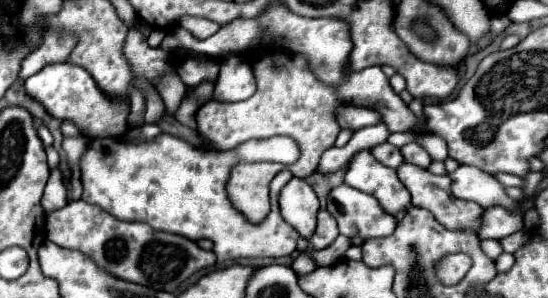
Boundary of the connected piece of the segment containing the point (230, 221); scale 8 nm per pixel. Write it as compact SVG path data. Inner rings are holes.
M159 133L151 141L117 139L93 139L81 157L81 199L103 207L109 215L121 221L141 221L157 231L183 235L191 241L211 239L219 265L227 265L239 259L255 257L283 257L295 251L299 233L289 227L279 215L277 195L281 187L291 179L285 173L277 173L271 181L271 211L253 227L249 219L233 211L229 203L227 181L231 169L241 163L255 161L297 161L299 147L291 137L273 137L247 141L237 151L197 151L185 139Z

